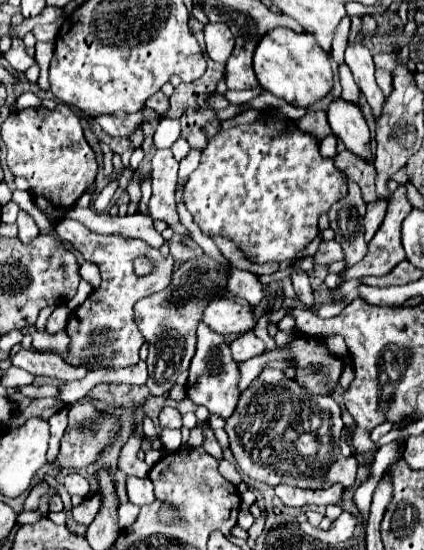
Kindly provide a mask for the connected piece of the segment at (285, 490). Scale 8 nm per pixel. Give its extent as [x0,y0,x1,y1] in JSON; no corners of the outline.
[275,485,343,507]

